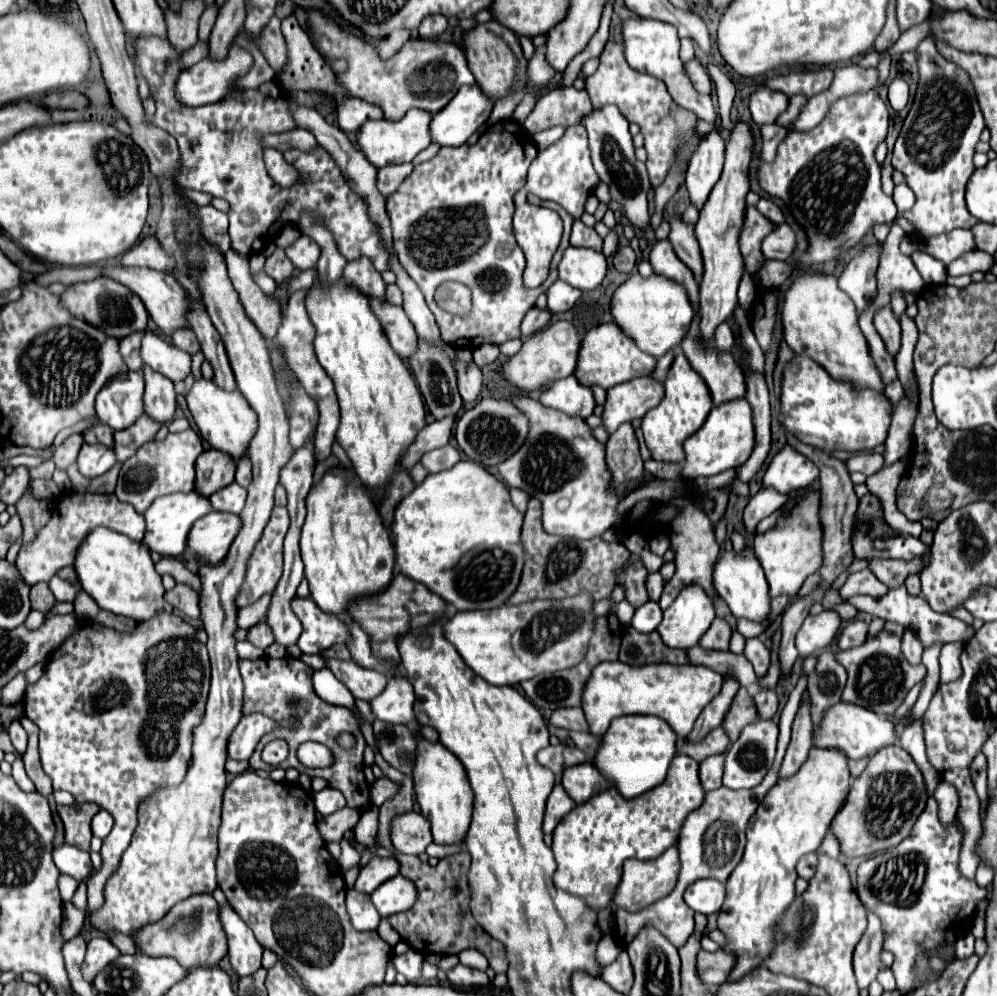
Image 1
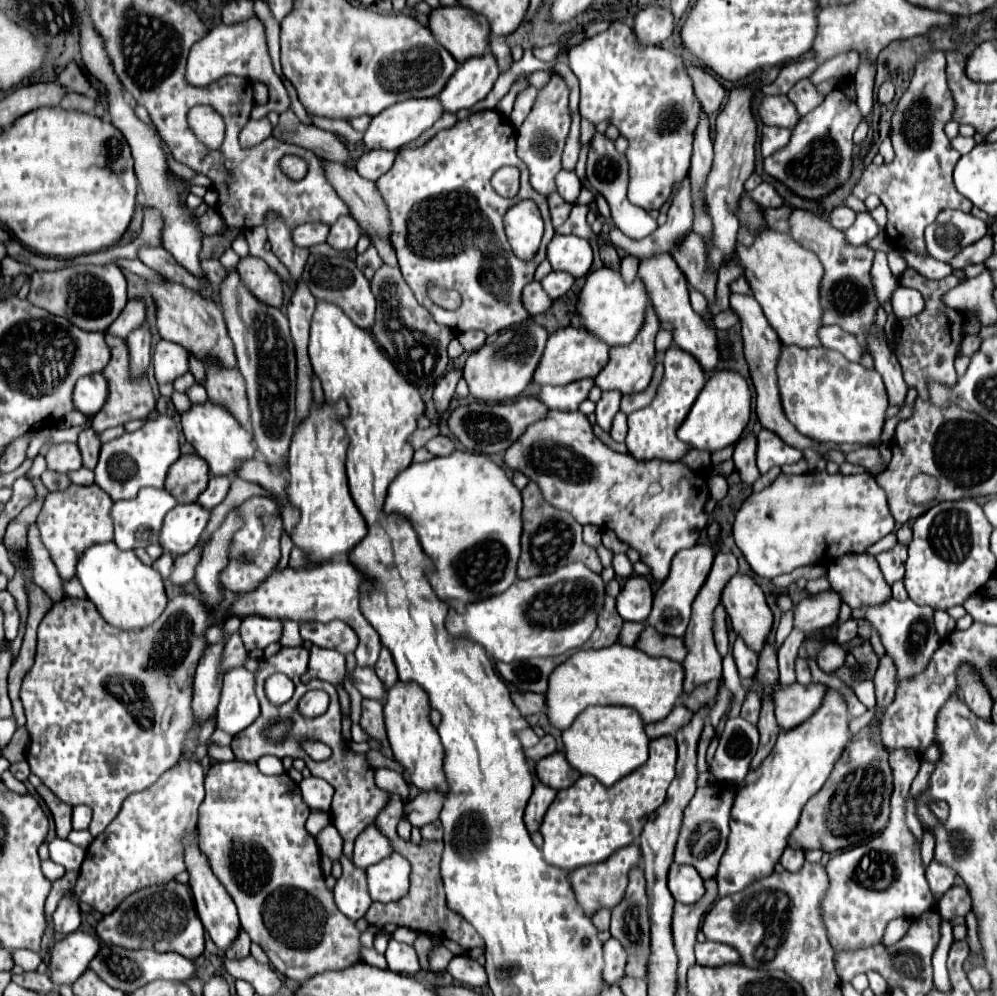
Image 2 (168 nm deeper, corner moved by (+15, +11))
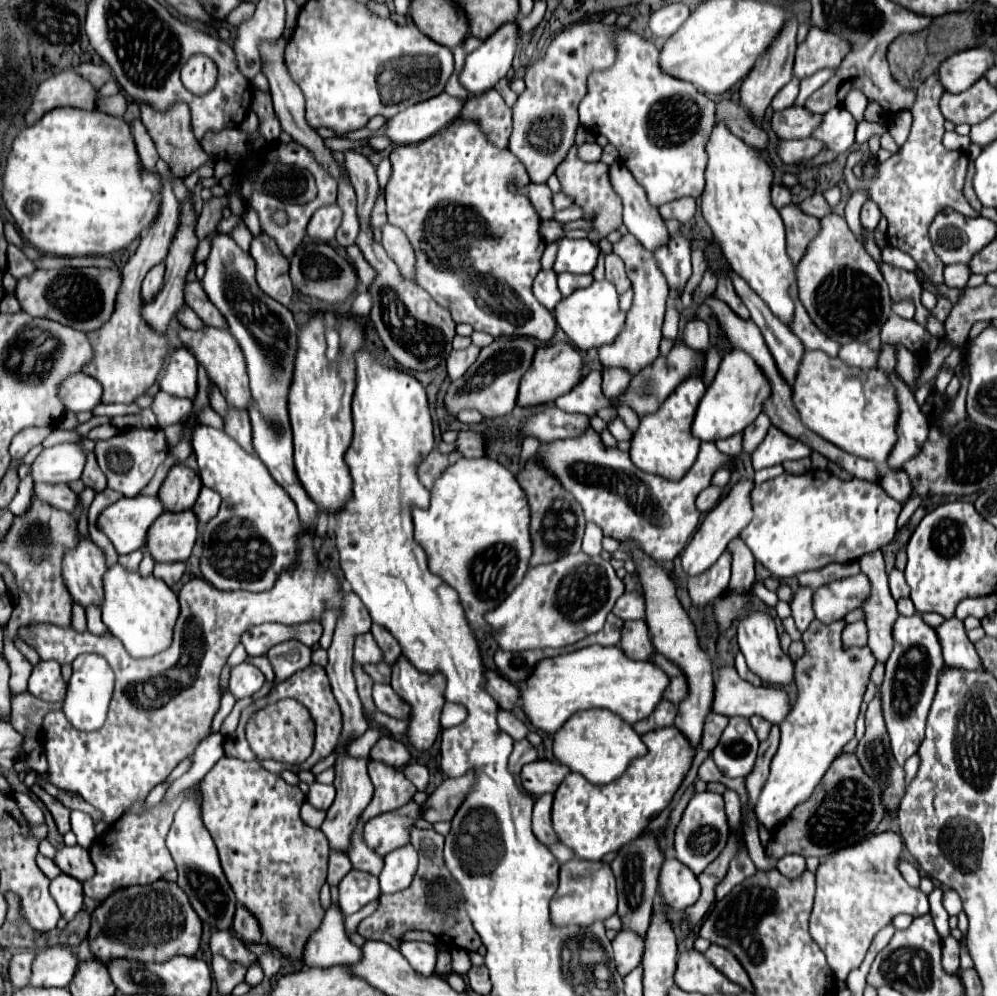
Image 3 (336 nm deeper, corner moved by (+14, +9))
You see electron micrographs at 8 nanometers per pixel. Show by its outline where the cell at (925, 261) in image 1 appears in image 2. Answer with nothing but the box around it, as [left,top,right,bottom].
[902,251,954,279]

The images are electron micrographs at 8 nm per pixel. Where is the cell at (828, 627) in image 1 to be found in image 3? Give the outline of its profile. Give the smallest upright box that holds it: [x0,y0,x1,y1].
[813,573,869,625]

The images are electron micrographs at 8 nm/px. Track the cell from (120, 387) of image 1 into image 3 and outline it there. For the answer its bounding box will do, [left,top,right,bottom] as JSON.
[59,373,103,413]

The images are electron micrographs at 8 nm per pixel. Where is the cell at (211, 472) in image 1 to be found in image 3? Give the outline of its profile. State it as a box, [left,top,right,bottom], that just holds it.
[159,463,203,511]

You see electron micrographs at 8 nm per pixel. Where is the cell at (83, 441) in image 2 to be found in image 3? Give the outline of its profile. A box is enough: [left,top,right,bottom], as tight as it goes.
[81,451,105,491]

